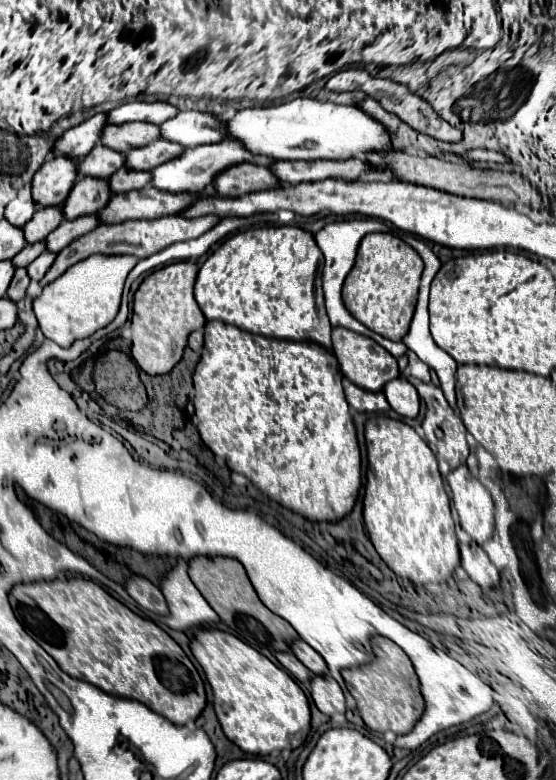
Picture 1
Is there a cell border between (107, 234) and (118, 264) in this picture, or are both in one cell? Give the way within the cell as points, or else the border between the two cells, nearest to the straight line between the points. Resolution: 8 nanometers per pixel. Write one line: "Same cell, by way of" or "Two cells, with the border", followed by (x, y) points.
Two cells, with the border (44, 288), (52, 283), (52, 281), (58, 279), (58, 277), (61, 277), (72, 265), (87, 259), (90, 255), (133, 255), (138, 257), (139, 260)

